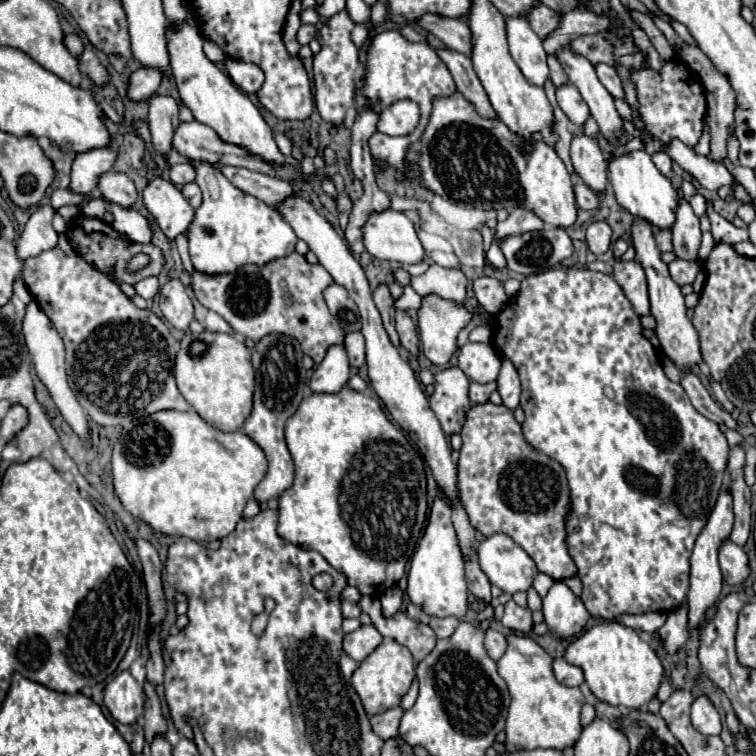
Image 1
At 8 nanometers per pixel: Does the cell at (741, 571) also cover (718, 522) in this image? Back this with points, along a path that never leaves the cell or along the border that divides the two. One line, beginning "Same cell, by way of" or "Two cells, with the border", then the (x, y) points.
Two cells, with the border (724, 584), (722, 571), (719, 565), (719, 551), (720, 548), (724, 545), (724, 542), (726, 542), (726, 540), (729, 539)

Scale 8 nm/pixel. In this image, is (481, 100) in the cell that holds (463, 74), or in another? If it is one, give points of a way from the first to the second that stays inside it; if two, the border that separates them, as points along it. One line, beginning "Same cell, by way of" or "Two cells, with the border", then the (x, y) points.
Same cell, by way of (472, 94)

